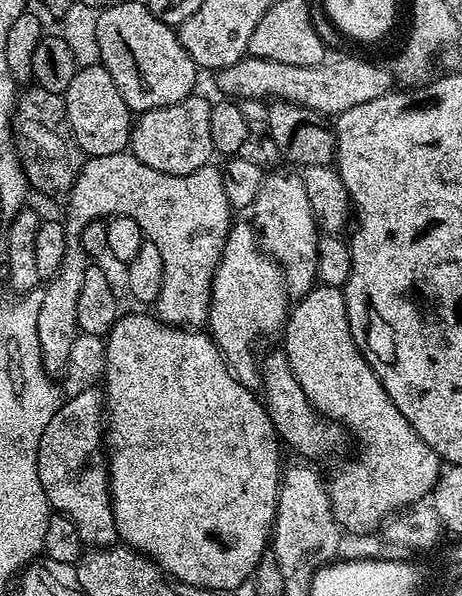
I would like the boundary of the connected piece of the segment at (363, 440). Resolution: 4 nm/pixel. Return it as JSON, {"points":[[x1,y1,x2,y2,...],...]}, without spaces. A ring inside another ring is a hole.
{"points":[[317,284,304,297,299,298,291,306,288,320,284,323,283,337,282,348,288,354,288,362,298,383,302,383,306,399,310,399,310,403,321,417,339,422,350,434,354,451,356,447,356,461,346,462,326,481,336,523,341,530,347,532,348,529,352,533,372,533,375,529,377,532,389,517,410,505,423,502,431,494,440,479,442,458,417,435,414,427,410,427,402,411,394,407,378,375,374,375,370,363,366,363,366,359,360,354,360,348,350,335,346,303,340,289]]}

